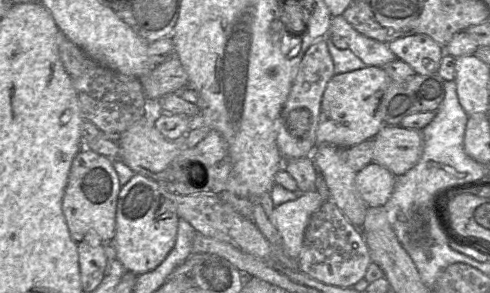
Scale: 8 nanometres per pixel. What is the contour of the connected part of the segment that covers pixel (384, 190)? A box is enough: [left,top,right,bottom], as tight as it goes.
[357,162,396,207]

